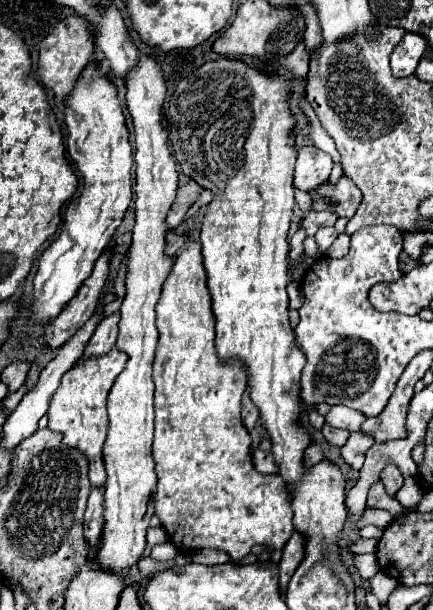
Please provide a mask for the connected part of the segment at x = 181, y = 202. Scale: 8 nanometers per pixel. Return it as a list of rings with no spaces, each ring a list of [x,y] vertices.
[[[189,180],[185,186],[179,188],[177,198],[175,198],[173,206],[171,206],[171,212],[169,212],[169,216],[167,216],[169,228],[177,228],[177,226],[183,222],[187,210],[197,202],[199,194],[201,194],[201,186],[199,186],[195,180]]]

